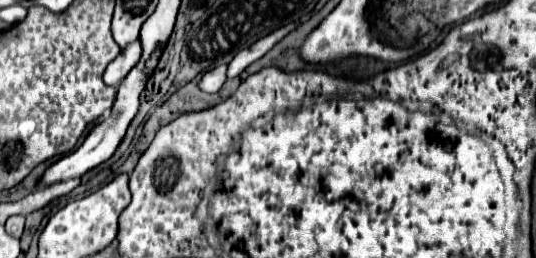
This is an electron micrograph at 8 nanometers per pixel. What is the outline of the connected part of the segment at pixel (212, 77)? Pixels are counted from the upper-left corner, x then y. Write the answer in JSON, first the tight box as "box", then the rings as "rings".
{"box":[199,65,227,93],"rings":[[[225,65],[207,71],[207,73],[203,75],[201,83],[199,83],[199,89],[201,89],[203,93],[217,93],[217,91],[223,87],[225,79],[227,79],[227,77],[225,77],[225,71],[227,71]]]}

